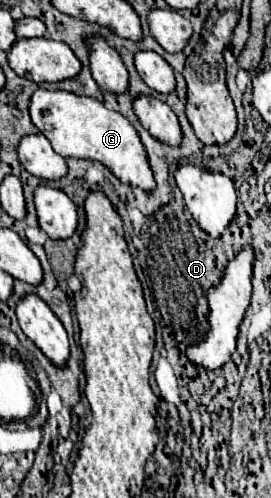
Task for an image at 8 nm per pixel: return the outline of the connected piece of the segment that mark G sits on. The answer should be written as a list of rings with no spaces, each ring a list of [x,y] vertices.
[[[37,89],[29,101],[29,115],[33,125],[49,139],[55,153],[61,157],[95,159],[107,165],[123,183],[141,187],[145,191],[155,187],[155,179],[147,163],[147,153],[137,131],[121,113],[107,109],[103,101],[71,91]]]

